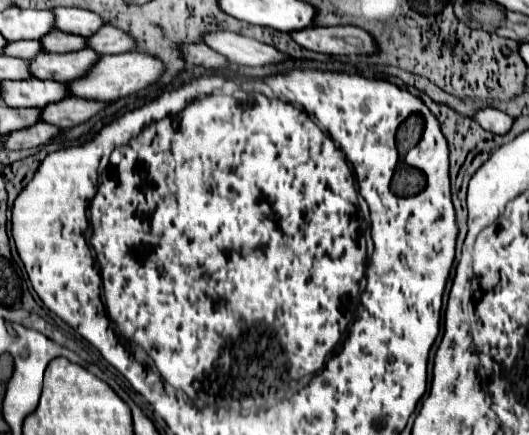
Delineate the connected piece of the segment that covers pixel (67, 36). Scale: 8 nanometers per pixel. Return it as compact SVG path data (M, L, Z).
M52 31L50 35L46 35L46 39L40 39L42 43L46 43L46 51L50 53L70 53L70 51L80 51L86 49L88 39L74 35L74 33L66 33L66 31Z

